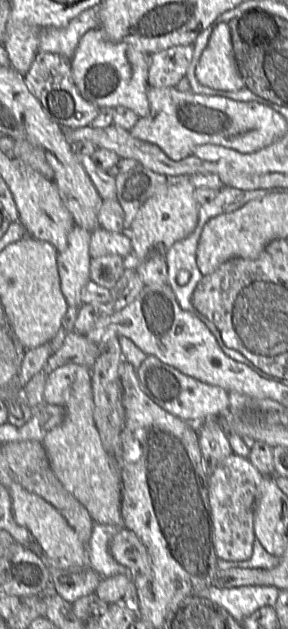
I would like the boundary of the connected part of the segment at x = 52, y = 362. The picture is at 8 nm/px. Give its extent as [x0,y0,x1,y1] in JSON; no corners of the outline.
[43,333,100,374]

